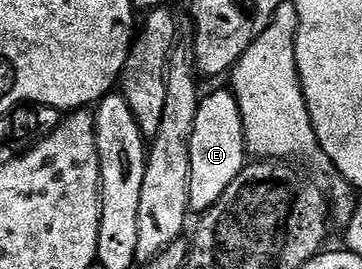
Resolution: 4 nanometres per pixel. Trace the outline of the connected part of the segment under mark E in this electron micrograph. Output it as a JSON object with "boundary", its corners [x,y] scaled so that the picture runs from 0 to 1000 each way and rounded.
{"boundary":[[[638,338],[586,342],[555,368],[547,439],[536,439],[536,498],[525,513],[525,706],[519,766],[533,792],[577,788],[624,721],[624,691],[657,662],[680,606],[674,442]]]}

